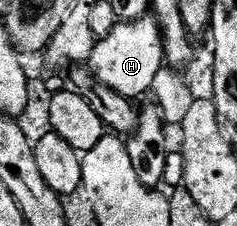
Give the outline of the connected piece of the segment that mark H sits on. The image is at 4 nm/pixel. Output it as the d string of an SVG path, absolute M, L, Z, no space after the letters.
M143 17L114 26L108 37L97 40L92 49L88 66L99 83L116 89L124 97L138 101L141 95L149 96L153 89L156 73L164 68L162 33L153 17Z

